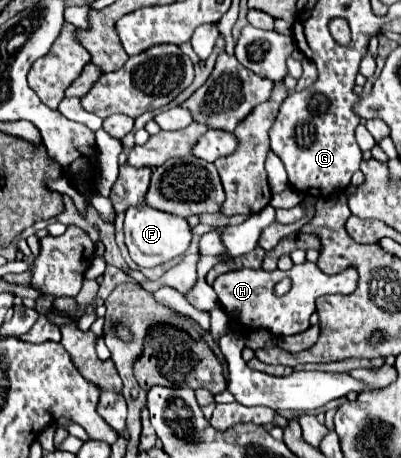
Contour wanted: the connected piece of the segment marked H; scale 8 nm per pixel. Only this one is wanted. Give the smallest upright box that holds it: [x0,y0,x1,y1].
[214,263,358,335]

